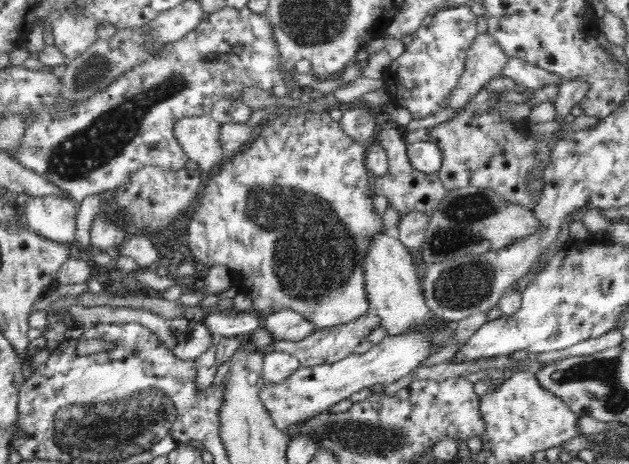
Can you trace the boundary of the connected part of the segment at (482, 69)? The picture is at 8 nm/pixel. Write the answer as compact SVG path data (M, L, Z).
M478 33L470 50L466 53L464 70L459 76L456 88L444 97L445 109L463 109L483 85L500 77L507 65L507 55L486 33Z

